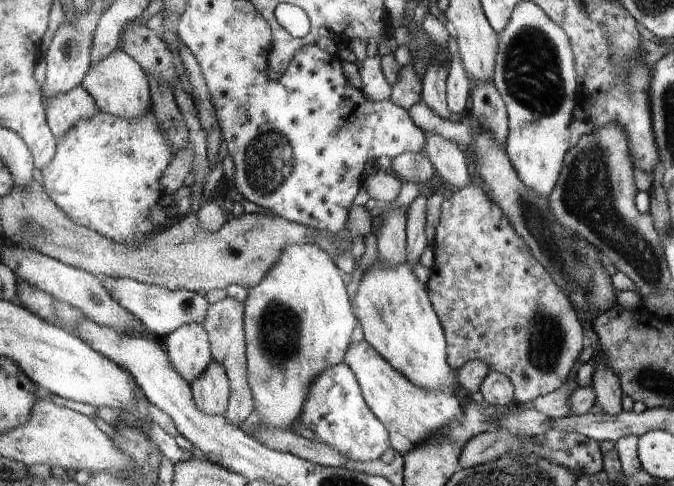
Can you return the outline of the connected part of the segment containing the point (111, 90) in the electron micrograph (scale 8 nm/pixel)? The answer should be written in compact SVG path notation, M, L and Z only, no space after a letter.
M121 46L100 62L93 63L83 85L92 93L102 111L118 118L131 121L143 117L152 108L148 74Z

